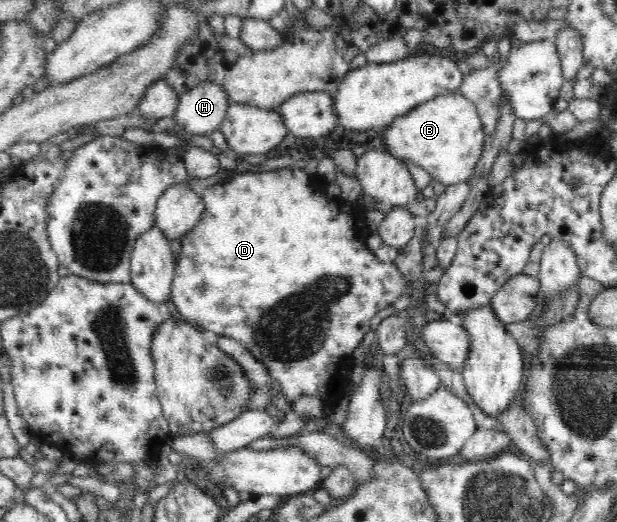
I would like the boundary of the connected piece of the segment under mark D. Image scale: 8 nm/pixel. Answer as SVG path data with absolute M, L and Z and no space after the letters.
M291 167L265 172L243 172L232 174L207 187L203 193L204 211L195 227L182 239L182 249L176 258L174 278L170 293L170 306L178 310L183 321L202 330L214 331L219 336L229 335L230 338L241 342L262 363L268 374L281 388L282 394L289 400L295 401L301 395L317 395L325 406L335 405L339 399L348 395L352 387L351 369L354 364L353 349L357 349L371 331L371 319L385 307L395 303L401 295L412 295L413 288L404 278L401 270L393 263L381 262L366 245L369 229L367 228L364 211L357 203L343 200L340 196L330 199L323 191L313 189L311 175L304 170Z

